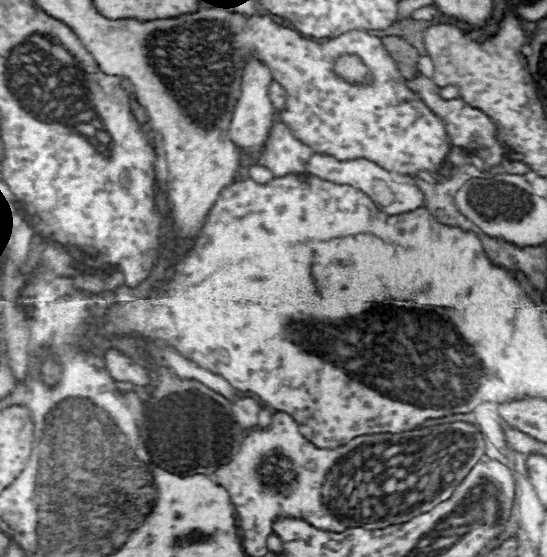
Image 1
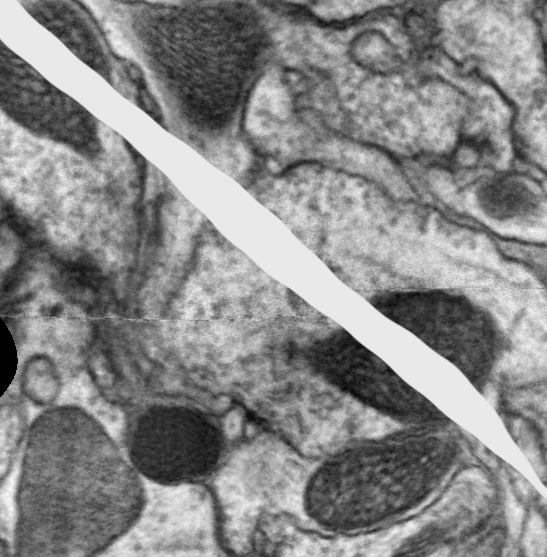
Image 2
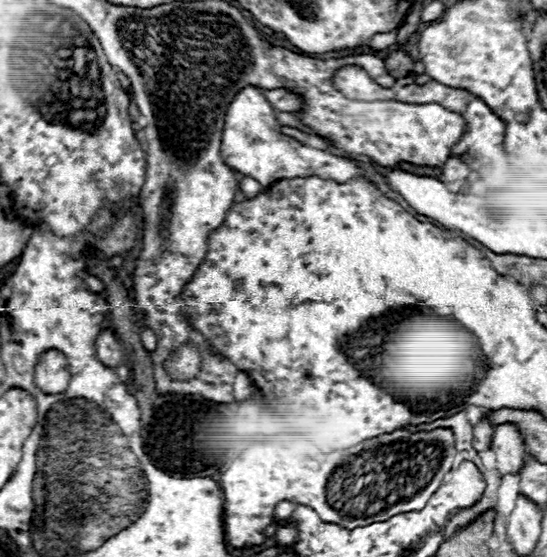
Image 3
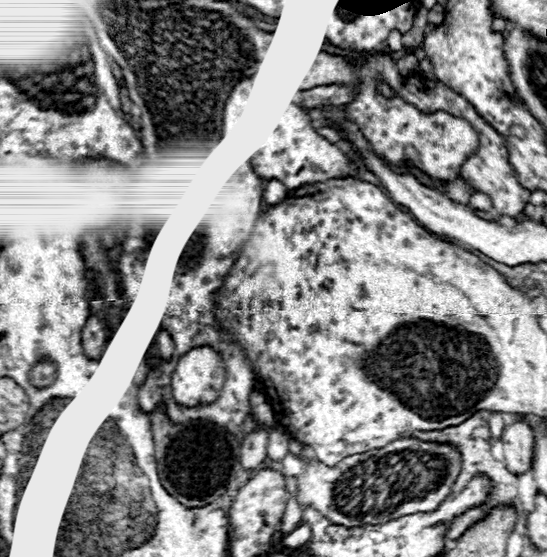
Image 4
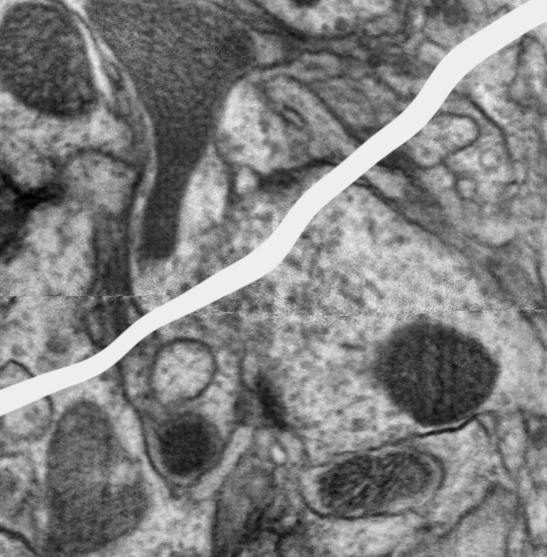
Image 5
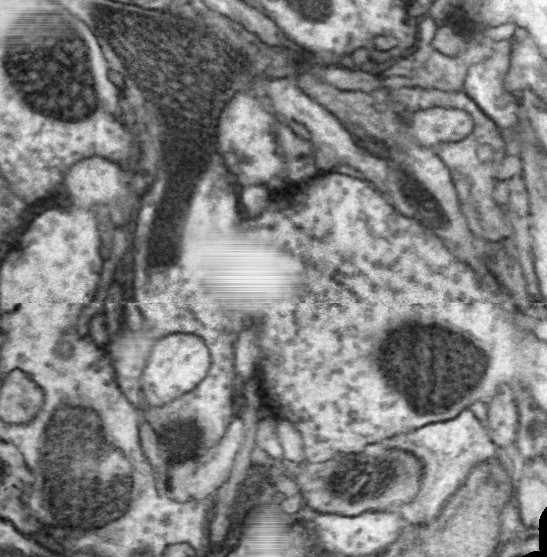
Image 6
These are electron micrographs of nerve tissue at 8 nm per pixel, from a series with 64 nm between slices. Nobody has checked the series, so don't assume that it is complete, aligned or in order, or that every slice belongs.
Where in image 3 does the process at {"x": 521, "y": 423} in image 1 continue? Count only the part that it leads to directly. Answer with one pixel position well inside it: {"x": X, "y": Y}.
{"x": 543, "y": 439}

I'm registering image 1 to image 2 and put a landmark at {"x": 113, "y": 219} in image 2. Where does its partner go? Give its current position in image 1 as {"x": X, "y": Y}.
{"x": 124, "y": 206}

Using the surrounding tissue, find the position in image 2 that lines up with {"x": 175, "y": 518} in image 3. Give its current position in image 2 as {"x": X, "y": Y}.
{"x": 168, "y": 523}

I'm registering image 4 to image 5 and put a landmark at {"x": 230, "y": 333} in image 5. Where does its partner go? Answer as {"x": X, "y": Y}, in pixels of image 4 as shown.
{"x": 244, "y": 332}

